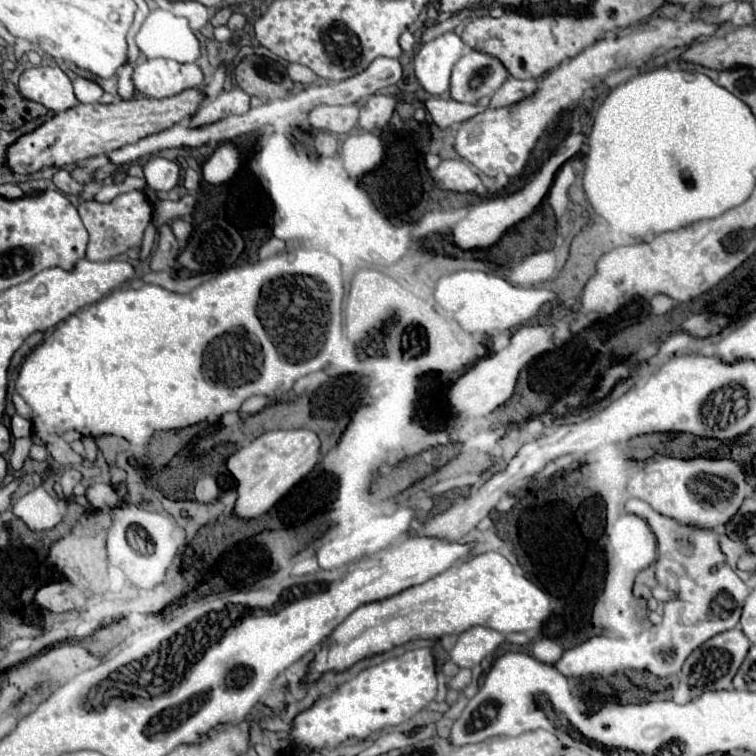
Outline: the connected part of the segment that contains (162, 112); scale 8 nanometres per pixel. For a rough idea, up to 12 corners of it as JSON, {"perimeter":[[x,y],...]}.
{"perimeter":[[174,97],[76,105],[6,149],[30,175],[70,167],[170,129],[206,101]]}

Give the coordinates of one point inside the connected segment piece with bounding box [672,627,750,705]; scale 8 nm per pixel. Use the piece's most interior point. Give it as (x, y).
(712, 666)

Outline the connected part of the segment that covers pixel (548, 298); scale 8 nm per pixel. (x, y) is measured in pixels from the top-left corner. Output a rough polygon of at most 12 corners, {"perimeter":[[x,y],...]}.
{"perimeter":[[456,271],[436,301],[468,333],[526,325],[550,289],[494,273]]}

